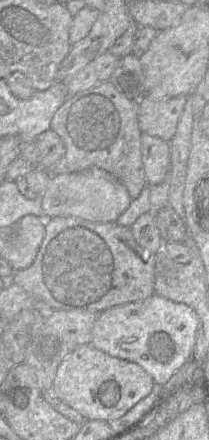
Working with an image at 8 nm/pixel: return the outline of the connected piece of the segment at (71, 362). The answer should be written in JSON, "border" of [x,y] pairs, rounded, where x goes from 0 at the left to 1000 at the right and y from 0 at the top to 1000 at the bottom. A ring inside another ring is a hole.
{"border":[[[435,780],[373,786],[273,836],[254,884],[407,955],[531,959],[584,948],[732,882],[732,859],[660,827],[507,805]]]}

